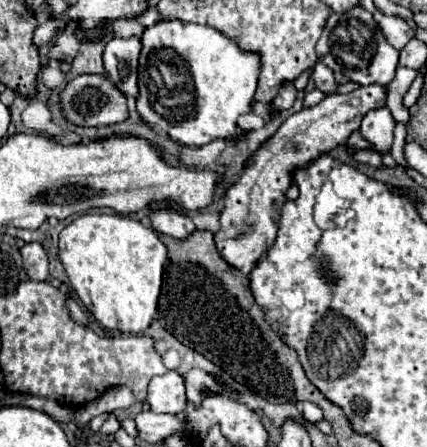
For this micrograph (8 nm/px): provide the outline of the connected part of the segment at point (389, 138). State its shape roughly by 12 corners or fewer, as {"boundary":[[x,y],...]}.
{"boundary":[[389,109],[369,111],[359,133],[373,151],[393,145],[395,119]]}

